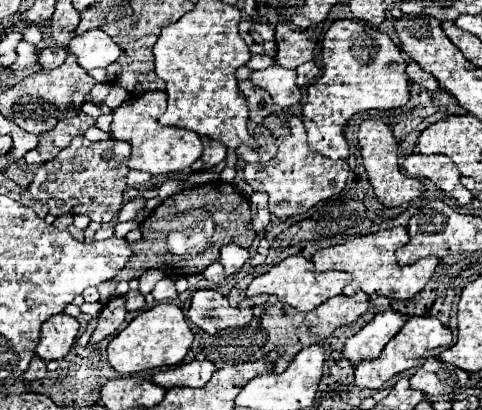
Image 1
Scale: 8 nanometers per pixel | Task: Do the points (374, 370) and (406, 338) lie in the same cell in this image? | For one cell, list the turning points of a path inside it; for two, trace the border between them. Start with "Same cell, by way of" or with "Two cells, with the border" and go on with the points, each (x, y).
Same cell, by way of (395, 358)

